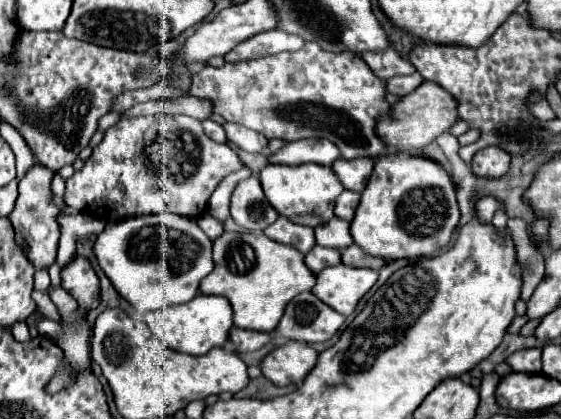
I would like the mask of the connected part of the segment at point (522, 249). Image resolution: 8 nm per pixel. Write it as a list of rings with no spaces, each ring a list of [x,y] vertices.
[[[520,219],[508,221],[508,231],[512,235],[514,247],[516,247],[516,263],[522,269],[522,301],[528,301],[532,297],[532,289],[542,281],[544,275],[544,259],[534,241],[530,239],[526,231],[526,223]]]

